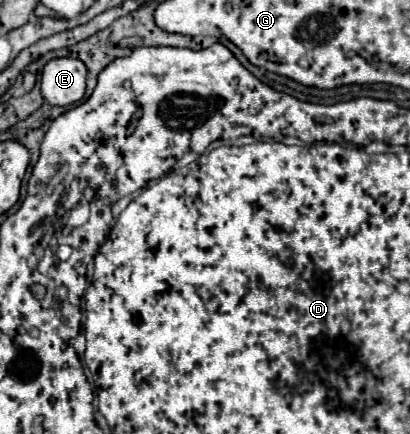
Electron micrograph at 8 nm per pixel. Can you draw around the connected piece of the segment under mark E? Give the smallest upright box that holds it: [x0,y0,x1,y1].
[40,58,86,106]

